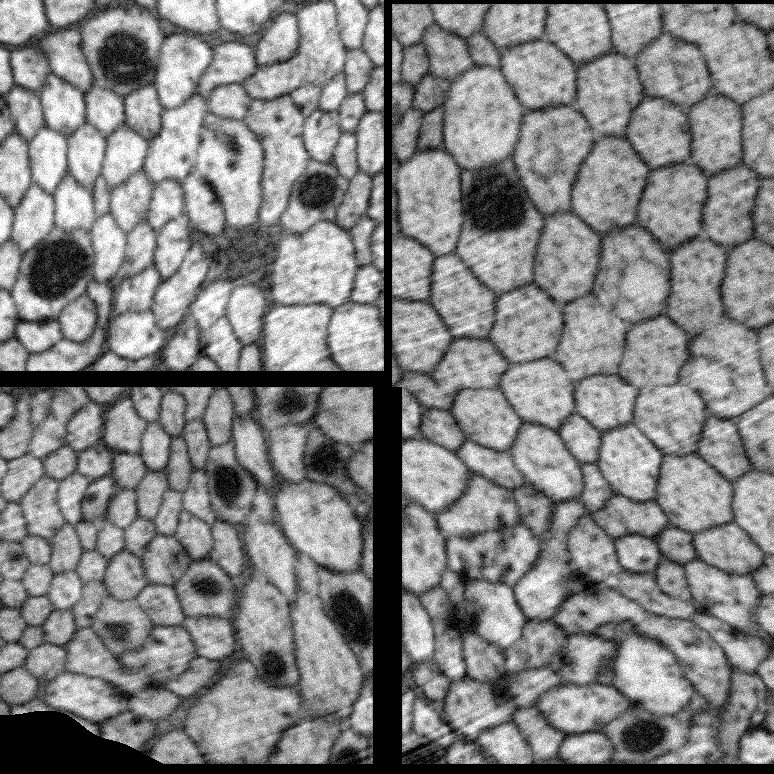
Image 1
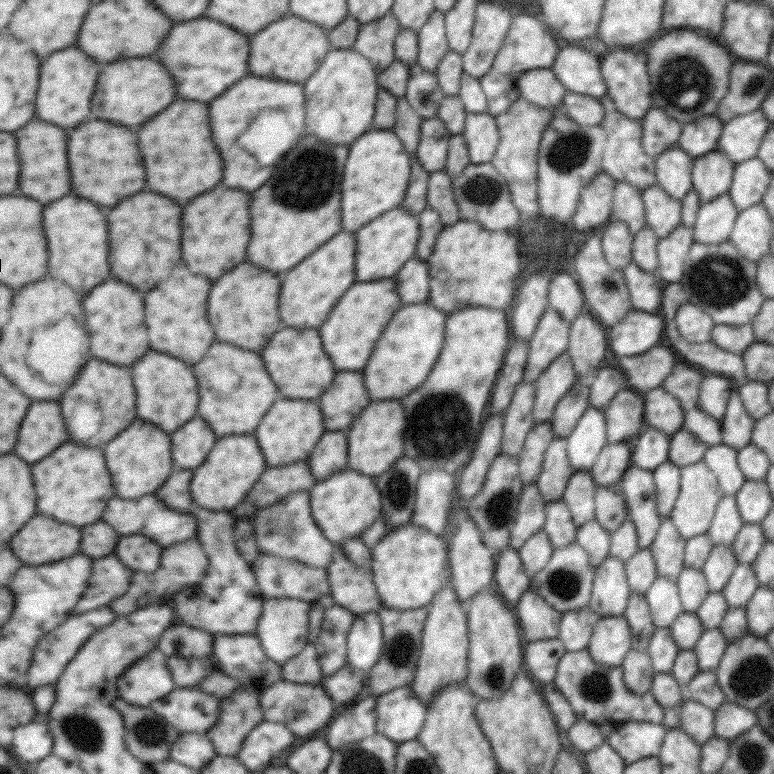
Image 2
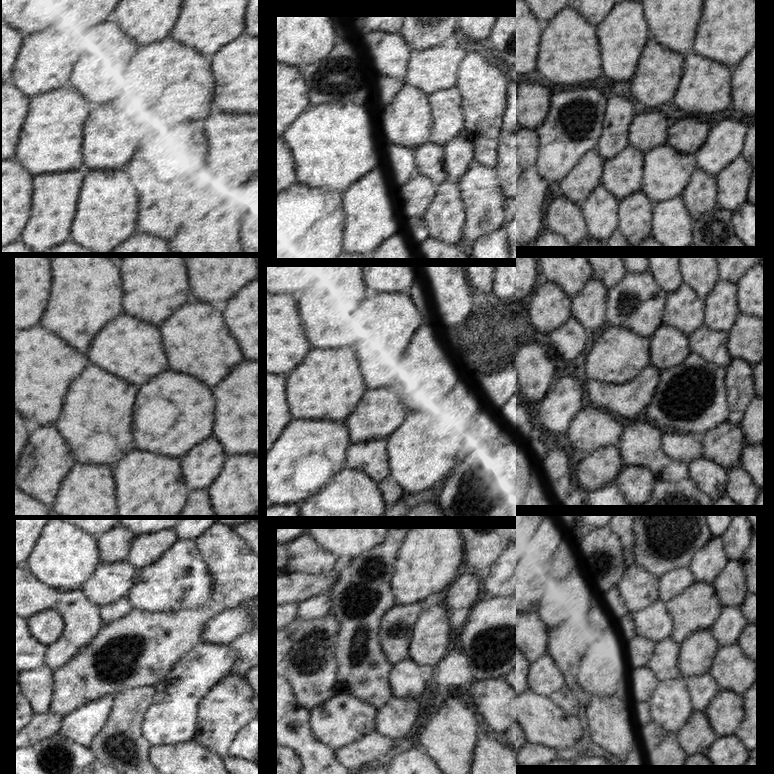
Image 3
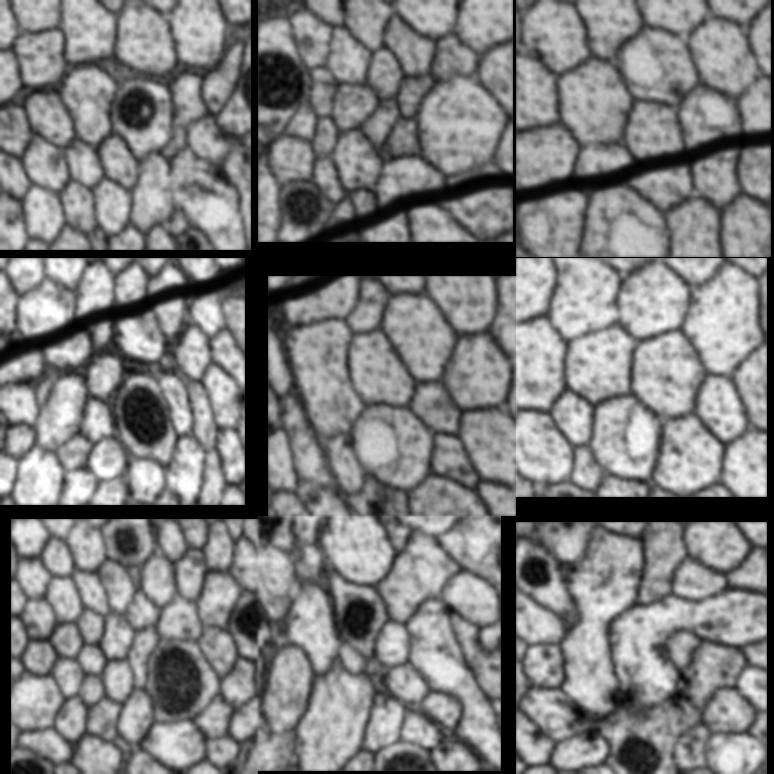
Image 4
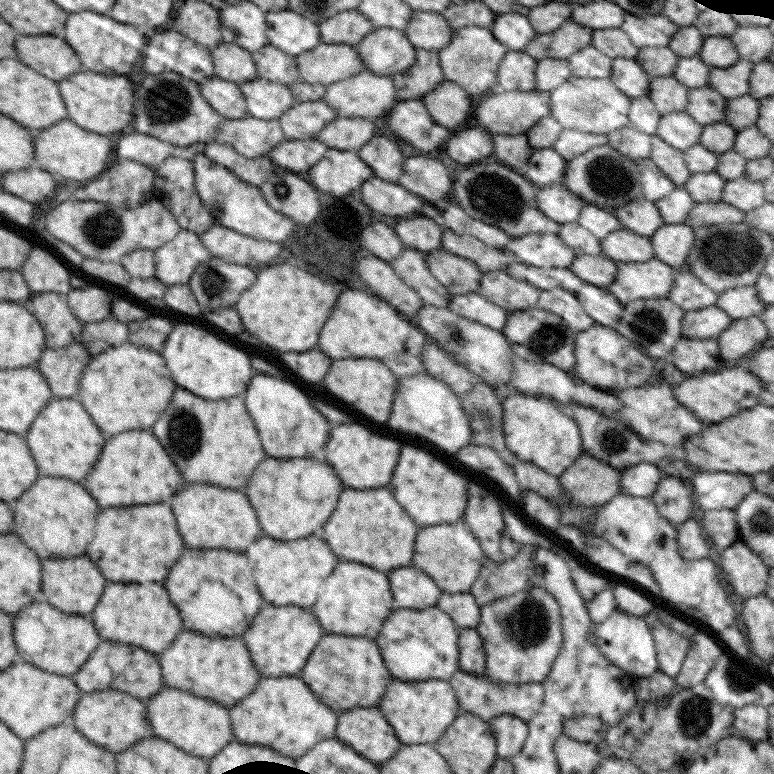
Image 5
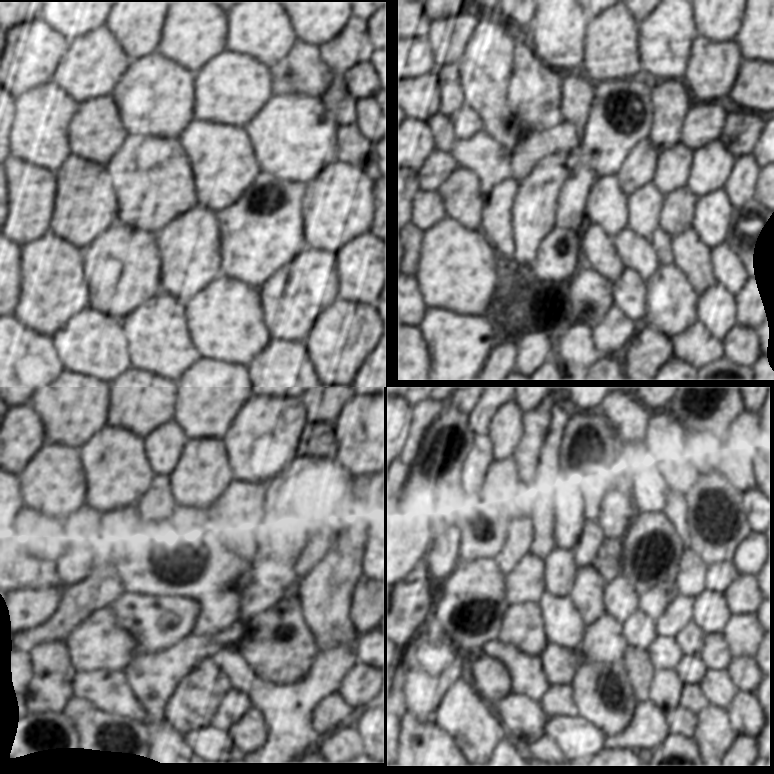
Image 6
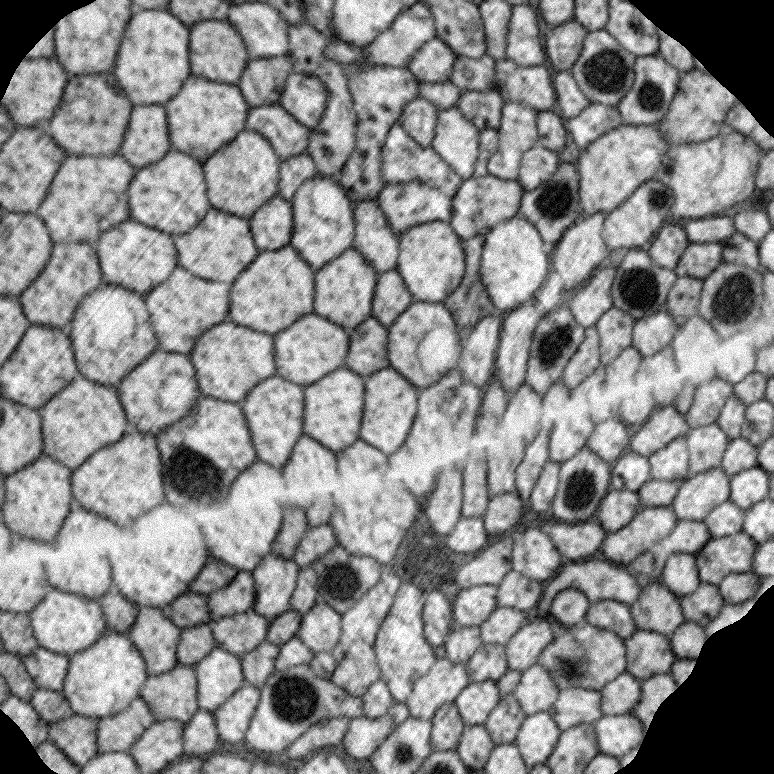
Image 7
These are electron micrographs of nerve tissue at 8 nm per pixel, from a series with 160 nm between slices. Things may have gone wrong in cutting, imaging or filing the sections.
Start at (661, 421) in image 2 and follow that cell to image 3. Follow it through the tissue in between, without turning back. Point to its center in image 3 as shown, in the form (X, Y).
(598, 469)

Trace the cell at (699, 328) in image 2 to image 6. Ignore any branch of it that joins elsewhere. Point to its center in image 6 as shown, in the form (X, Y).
(650, 349)

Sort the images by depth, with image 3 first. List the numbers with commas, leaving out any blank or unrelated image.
3, 6, 5, 4, 7, 1, 2

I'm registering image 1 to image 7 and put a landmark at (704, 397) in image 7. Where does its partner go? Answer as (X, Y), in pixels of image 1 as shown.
(74, 557)

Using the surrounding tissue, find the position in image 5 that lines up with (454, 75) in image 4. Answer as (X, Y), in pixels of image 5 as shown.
(74, 368)

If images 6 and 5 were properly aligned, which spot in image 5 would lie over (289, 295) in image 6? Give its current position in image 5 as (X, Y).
(284, 433)

